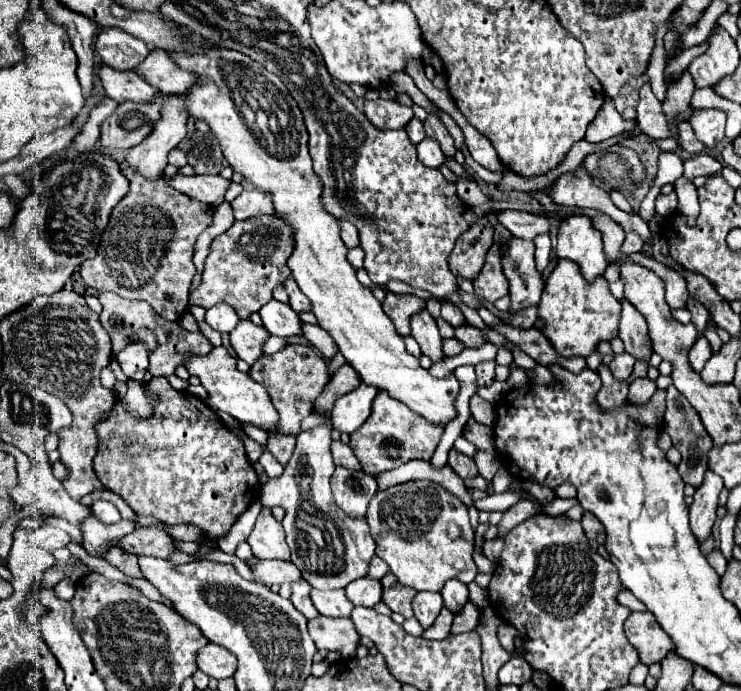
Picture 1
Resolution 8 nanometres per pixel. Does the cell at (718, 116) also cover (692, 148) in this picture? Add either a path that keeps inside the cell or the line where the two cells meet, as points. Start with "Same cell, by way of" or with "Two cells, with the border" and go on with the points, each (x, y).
Two cells, with the border (690, 121), (690, 124), (694, 129), (694, 134), (696, 134), (698, 140), (700, 140), (701, 143), (705, 144), (705, 147)

